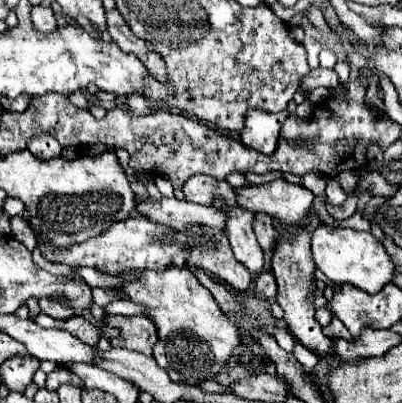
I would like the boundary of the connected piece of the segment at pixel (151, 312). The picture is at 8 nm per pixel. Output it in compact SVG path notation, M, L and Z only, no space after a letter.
M171 265L165 271L137 271L135 281L121 285L121 299L143 305L145 317L157 325L157 345L153 357L161 365L171 381L193 383L213 379L231 357L231 351L239 345L237 325L219 309L209 291L199 285L193 271L187 267Z

